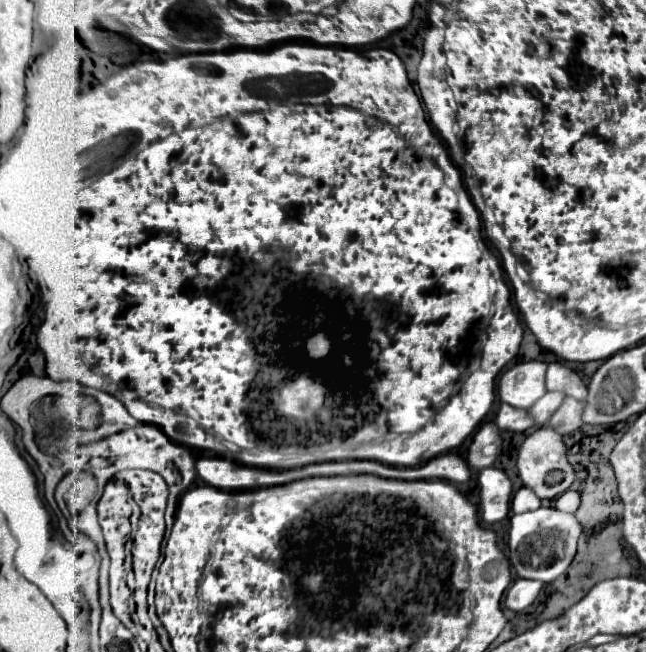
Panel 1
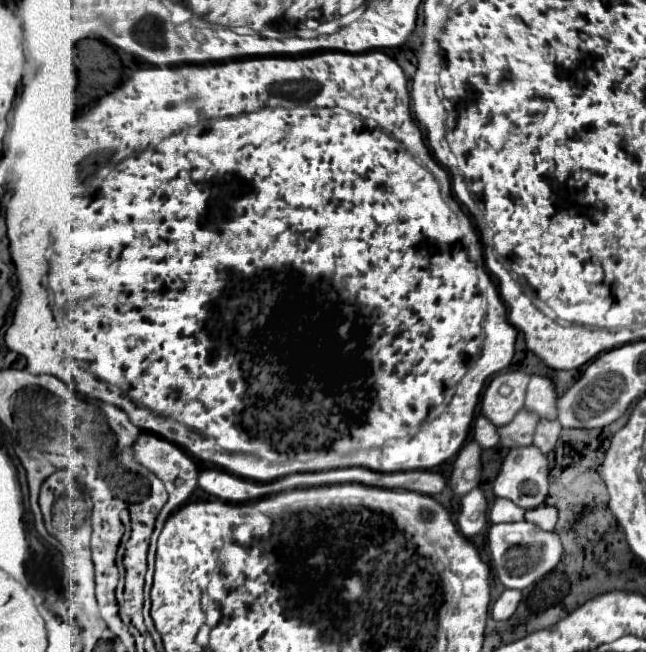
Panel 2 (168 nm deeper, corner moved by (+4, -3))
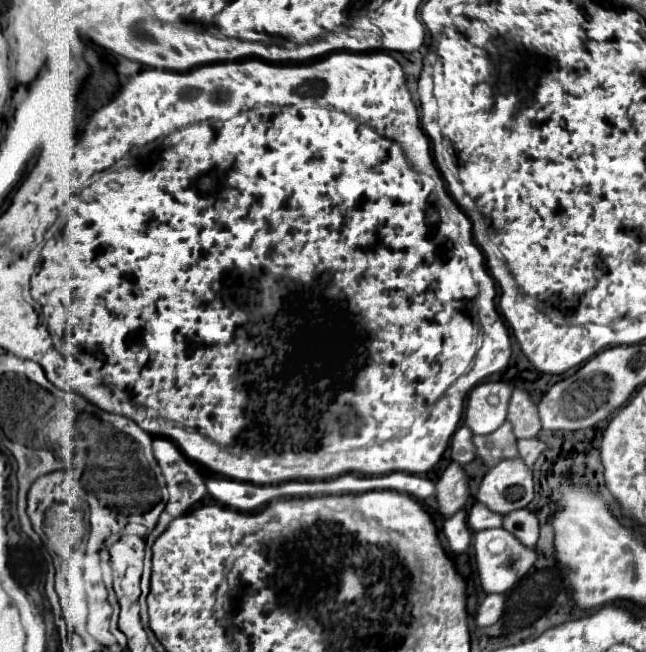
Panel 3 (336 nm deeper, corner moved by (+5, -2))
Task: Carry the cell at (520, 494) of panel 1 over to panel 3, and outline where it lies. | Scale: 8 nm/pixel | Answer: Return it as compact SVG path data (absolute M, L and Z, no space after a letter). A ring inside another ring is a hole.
M474 503L474 505L470 507L470 511L468 511L466 523L468 523L468 527L476 533L476 531L482 531L482 529L500 527L500 525L502 525L502 517L500 517L498 513L488 513L488 509L484 509L484 505Z

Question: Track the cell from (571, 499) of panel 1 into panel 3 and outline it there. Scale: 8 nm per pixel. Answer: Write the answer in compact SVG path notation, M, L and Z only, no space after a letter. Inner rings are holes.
M520 509L516 513L508 513L504 517L502 527L510 531L522 545L534 547L538 541L538 519L528 509Z

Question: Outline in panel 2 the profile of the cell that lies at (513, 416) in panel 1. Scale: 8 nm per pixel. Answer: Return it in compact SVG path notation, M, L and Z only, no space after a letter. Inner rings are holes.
M477 416L475 424L473 424L473 438L483 446L483 448L493 448L499 444L499 430L497 426L487 420L485 416Z

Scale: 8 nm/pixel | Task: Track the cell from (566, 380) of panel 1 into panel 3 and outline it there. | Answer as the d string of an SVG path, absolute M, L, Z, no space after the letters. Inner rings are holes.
M514 389L508 405L508 421L512 423L512 433L516 435L516 439L530 439L540 431L536 405L530 401L524 389Z

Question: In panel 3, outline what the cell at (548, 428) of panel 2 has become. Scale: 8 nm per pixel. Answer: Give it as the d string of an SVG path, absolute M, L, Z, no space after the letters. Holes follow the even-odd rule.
M538 439L518 441L518 457L526 463L526 467L532 467L542 451L544 451L544 443Z

